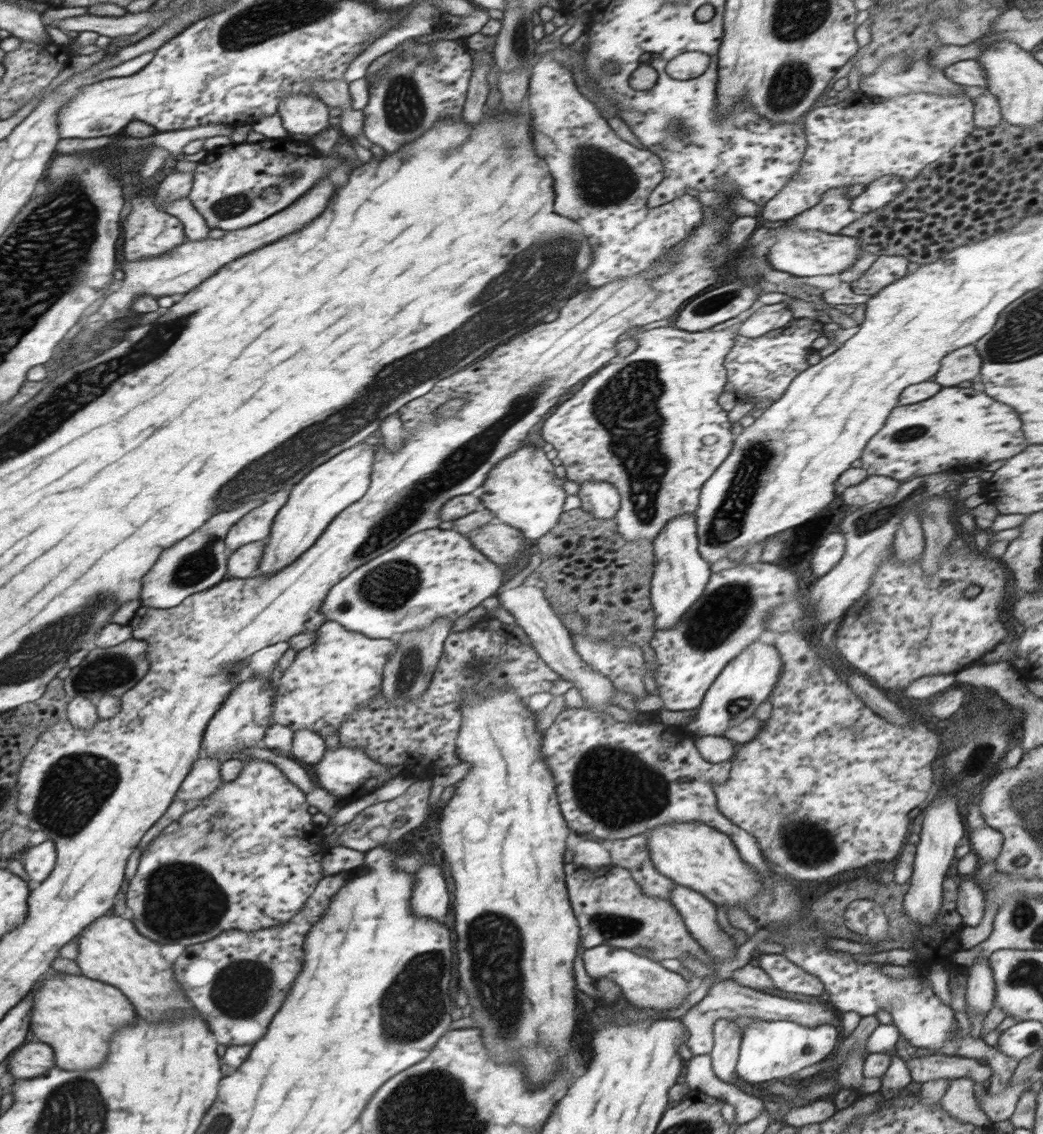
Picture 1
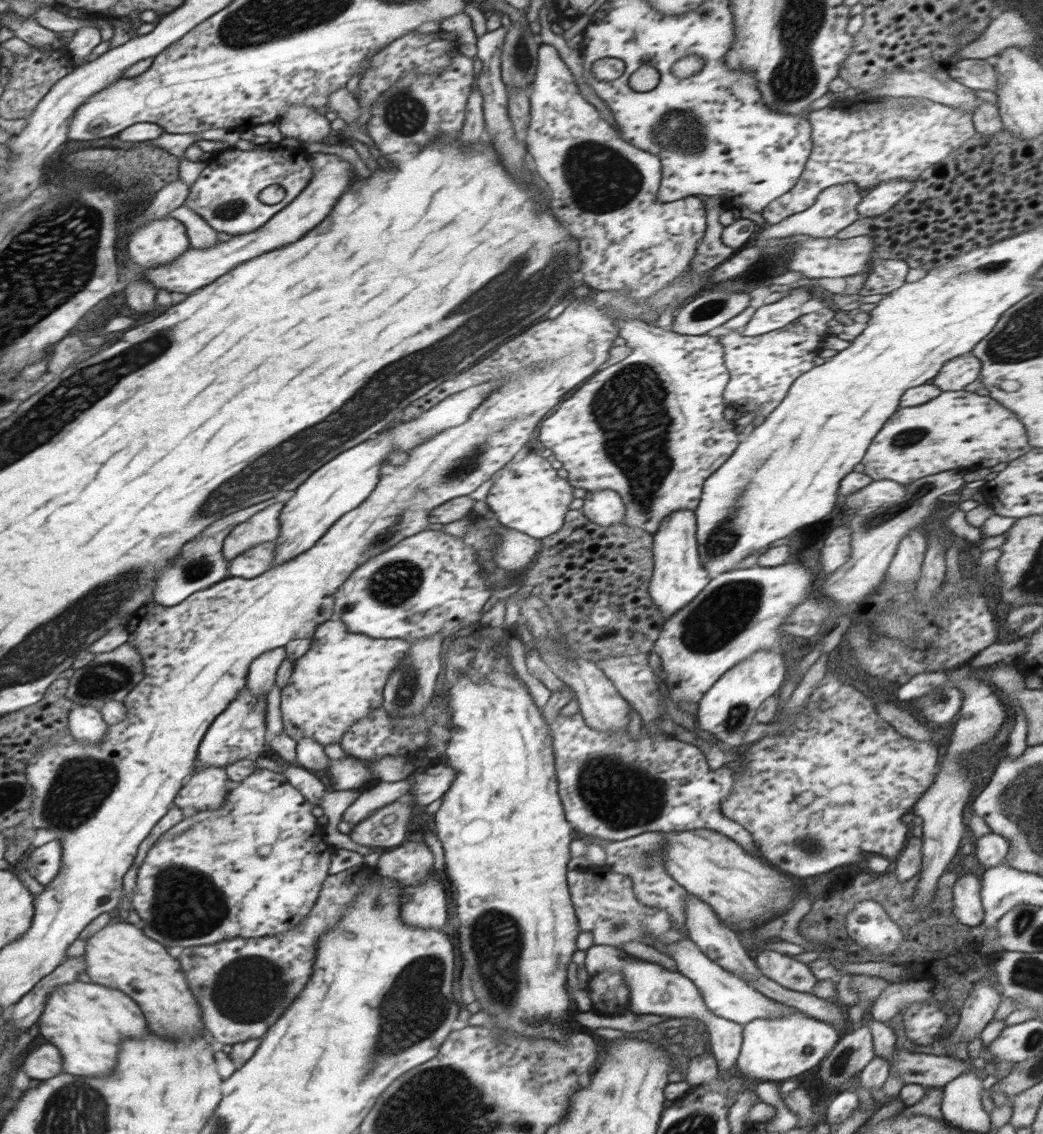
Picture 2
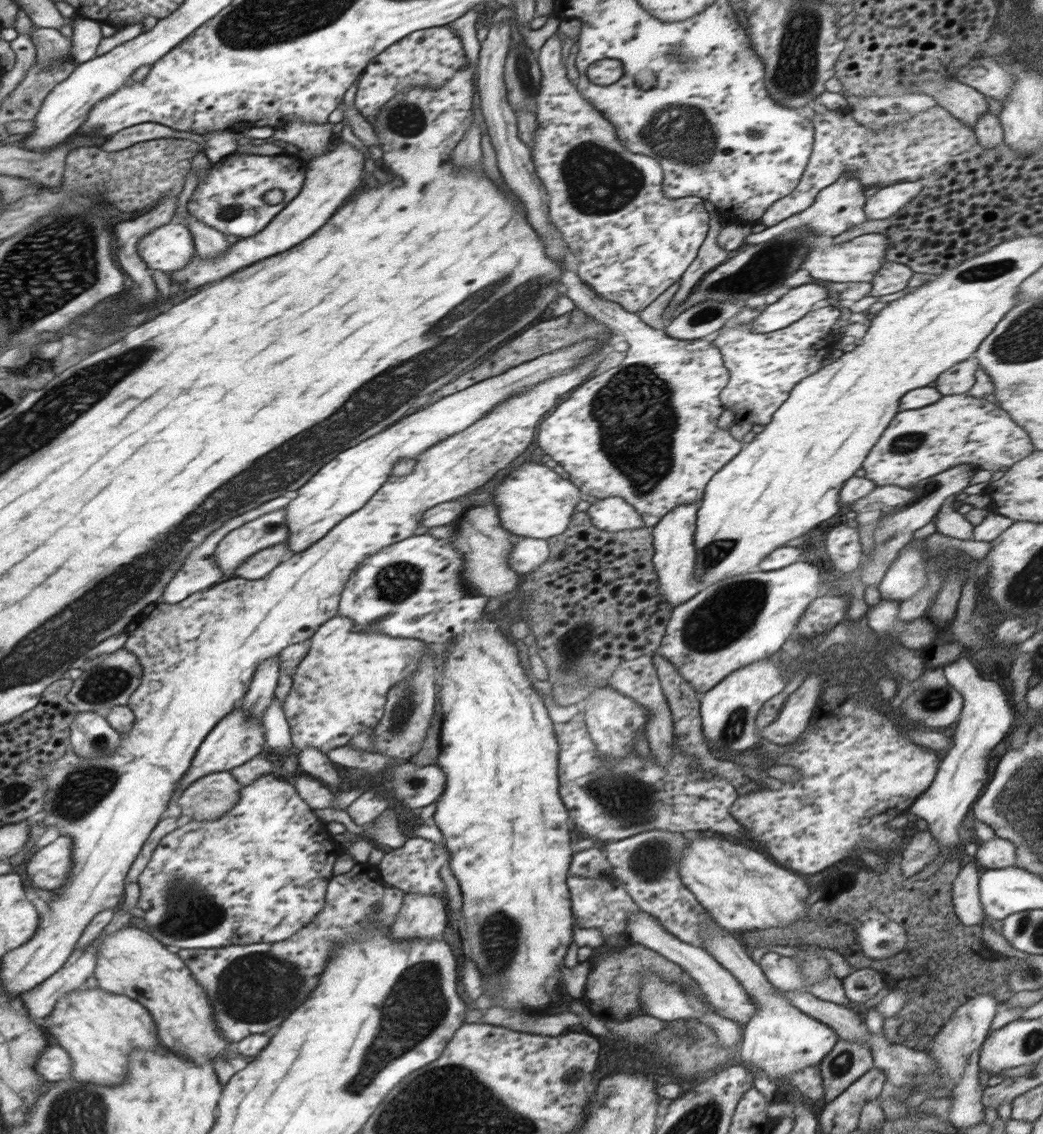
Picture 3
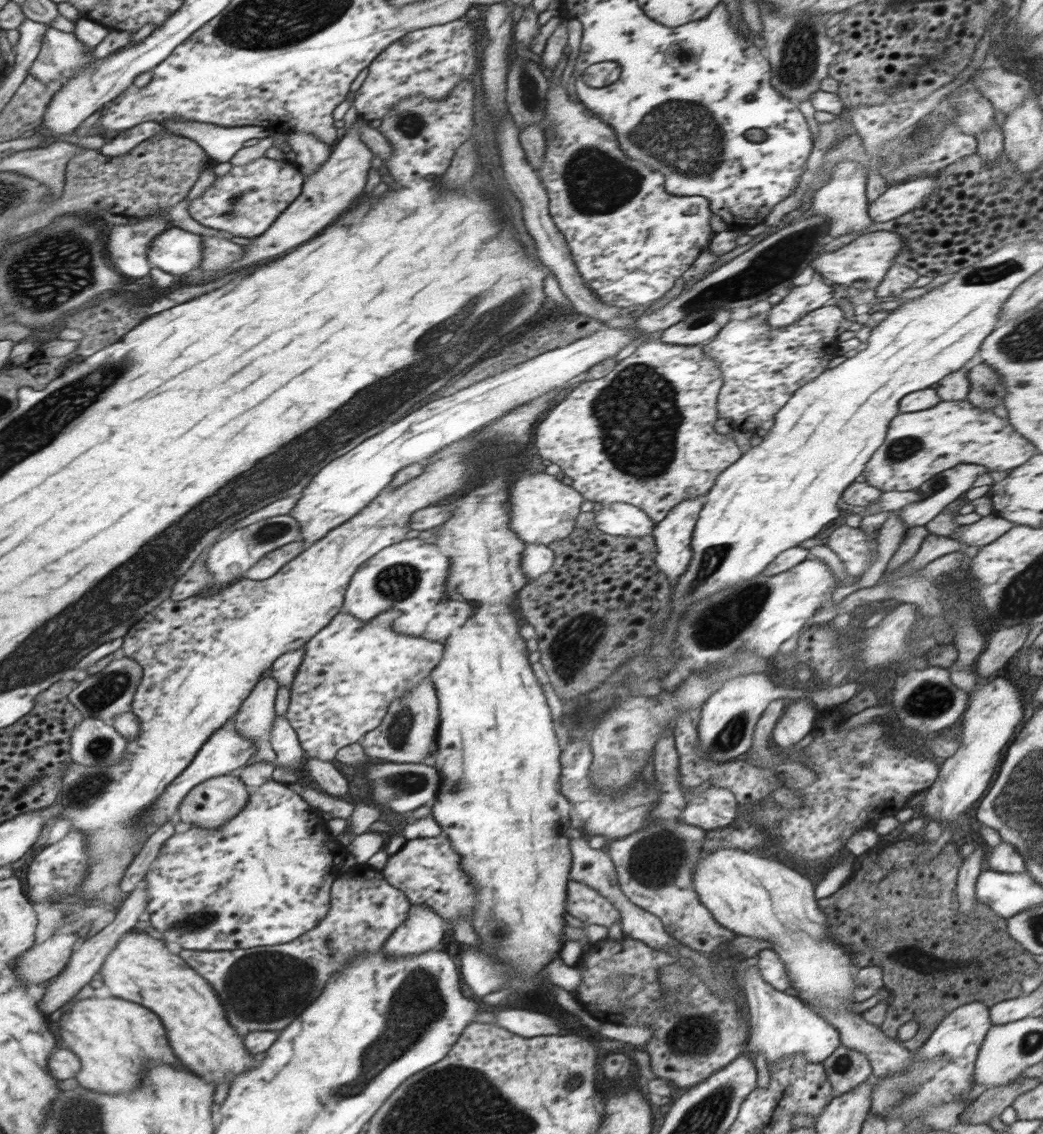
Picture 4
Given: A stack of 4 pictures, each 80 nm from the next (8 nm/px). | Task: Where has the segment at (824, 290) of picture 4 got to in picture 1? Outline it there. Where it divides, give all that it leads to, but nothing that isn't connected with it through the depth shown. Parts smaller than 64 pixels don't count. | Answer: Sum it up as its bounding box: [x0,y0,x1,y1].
[739,299,792,339]

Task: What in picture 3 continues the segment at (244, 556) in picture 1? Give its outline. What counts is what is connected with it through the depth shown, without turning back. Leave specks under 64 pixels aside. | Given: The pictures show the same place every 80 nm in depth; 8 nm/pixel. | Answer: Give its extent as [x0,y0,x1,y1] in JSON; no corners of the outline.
[234,543,293,580]

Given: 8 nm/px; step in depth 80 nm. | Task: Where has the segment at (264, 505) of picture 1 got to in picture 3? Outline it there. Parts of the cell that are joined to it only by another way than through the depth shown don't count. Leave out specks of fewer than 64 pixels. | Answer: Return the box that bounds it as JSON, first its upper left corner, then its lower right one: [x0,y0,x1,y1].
[213,509,288,579]

